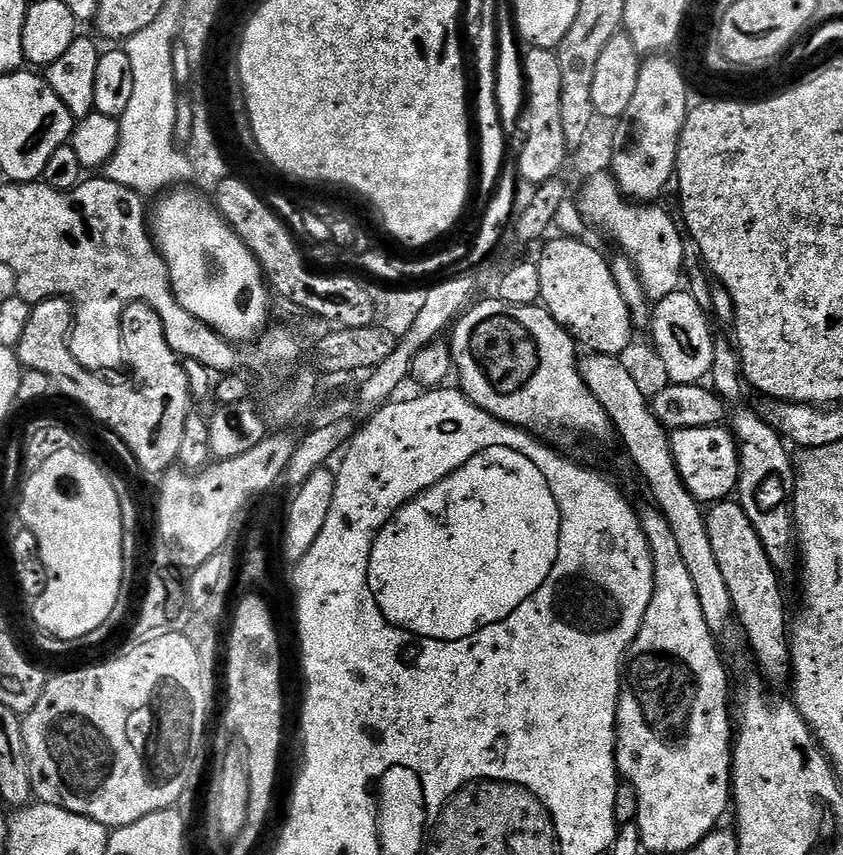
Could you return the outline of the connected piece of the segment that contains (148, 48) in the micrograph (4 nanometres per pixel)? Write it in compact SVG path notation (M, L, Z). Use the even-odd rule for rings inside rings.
M170 2L162 14L150 22L150 26L138 30L138 34L129 36L126 41L126 51L134 66L134 94L130 106L126 106L126 114L119 117L118 150L104 165L102 176L141 194L160 194L187 185L194 176L189 157L176 143L178 87L174 78L173 55L174 46L182 36L183 23L184 4Z

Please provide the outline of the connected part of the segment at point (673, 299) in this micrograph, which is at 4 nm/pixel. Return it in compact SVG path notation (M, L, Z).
M678 290L666 298L655 301L650 321L651 343L654 351L665 363L666 373L673 384L698 384L718 360L714 331L708 325L709 313L698 306L686 290Z

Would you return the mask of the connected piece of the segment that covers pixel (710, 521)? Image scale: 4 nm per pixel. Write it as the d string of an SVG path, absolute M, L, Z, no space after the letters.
M719 501L707 511L706 518L714 558L730 589L735 619L746 634L761 668L762 678L771 689L785 687L791 679L791 647L786 626L786 604L778 580L780 574L770 562L757 530L751 525L739 501Z

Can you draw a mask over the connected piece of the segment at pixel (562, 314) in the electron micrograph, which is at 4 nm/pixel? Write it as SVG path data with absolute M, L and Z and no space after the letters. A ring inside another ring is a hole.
M568 236L550 241L538 257L538 278L542 278L543 307L583 347L585 344L589 353L620 356L633 343L634 325L626 298L622 298L622 290L618 290L618 282L614 282L609 257L604 257L594 245Z

